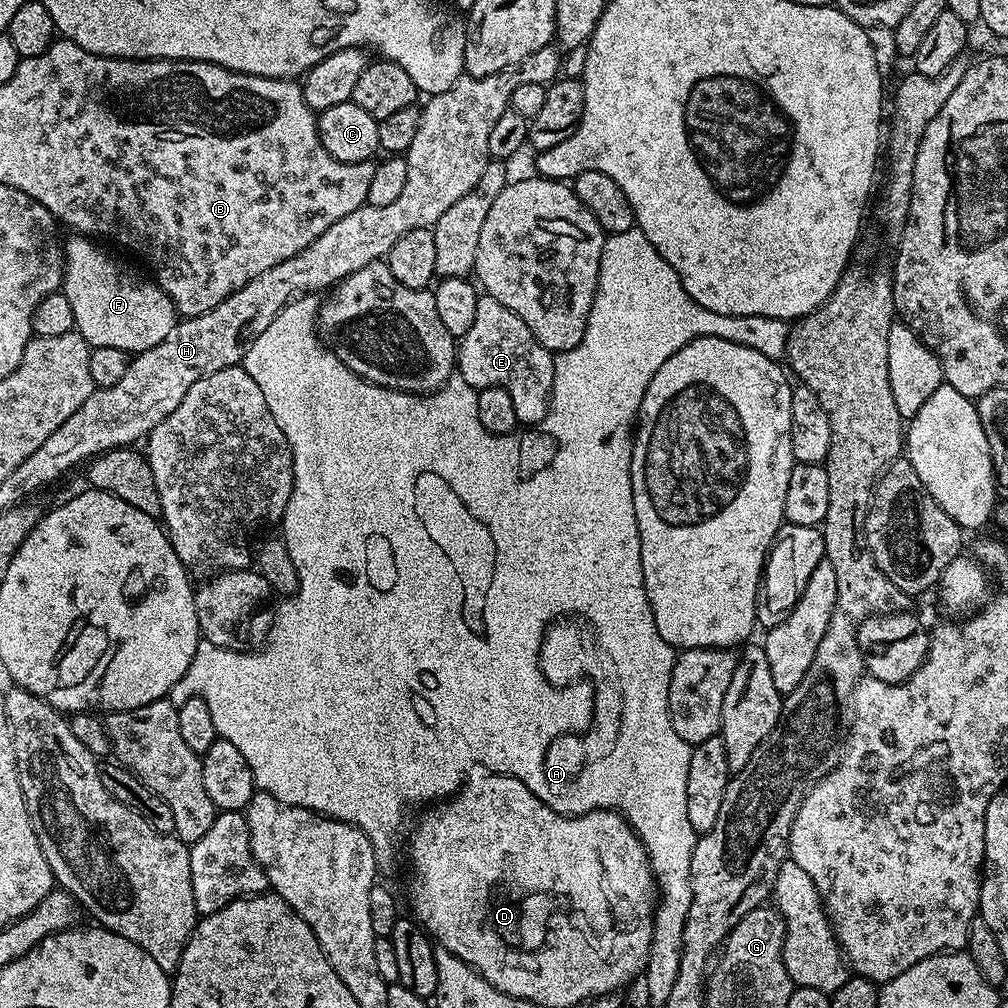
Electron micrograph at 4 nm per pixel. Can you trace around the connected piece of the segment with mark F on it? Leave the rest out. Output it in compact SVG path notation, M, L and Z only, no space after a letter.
M72 234L63 241L64 282L62 291L74 310L75 331L92 348L114 346L129 354L145 352L178 323L174 302L151 279L139 280L112 256L96 245L95 239Z

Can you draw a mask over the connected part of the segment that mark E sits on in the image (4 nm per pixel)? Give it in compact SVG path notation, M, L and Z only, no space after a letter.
M478 295L478 310L466 334L459 337L456 350L456 368L466 382L477 390L502 386L514 402L514 414L524 426L536 426L548 412L548 403L554 386L554 356L530 334L526 322L506 310L498 298Z

